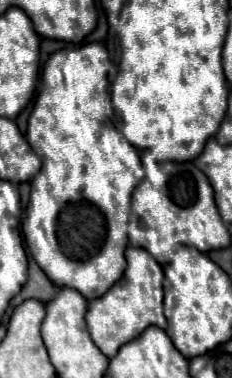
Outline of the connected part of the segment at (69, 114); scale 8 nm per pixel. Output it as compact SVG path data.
M99 42L77 48L63 48L49 56L43 66L41 92L29 116L27 142L41 158L41 172L31 180L31 200L23 220L23 236L29 252L45 270L55 286L75 288L85 300L103 296L123 274L127 240L127 222L131 212L131 194L143 180L139 150L117 132L109 118L109 54Z

